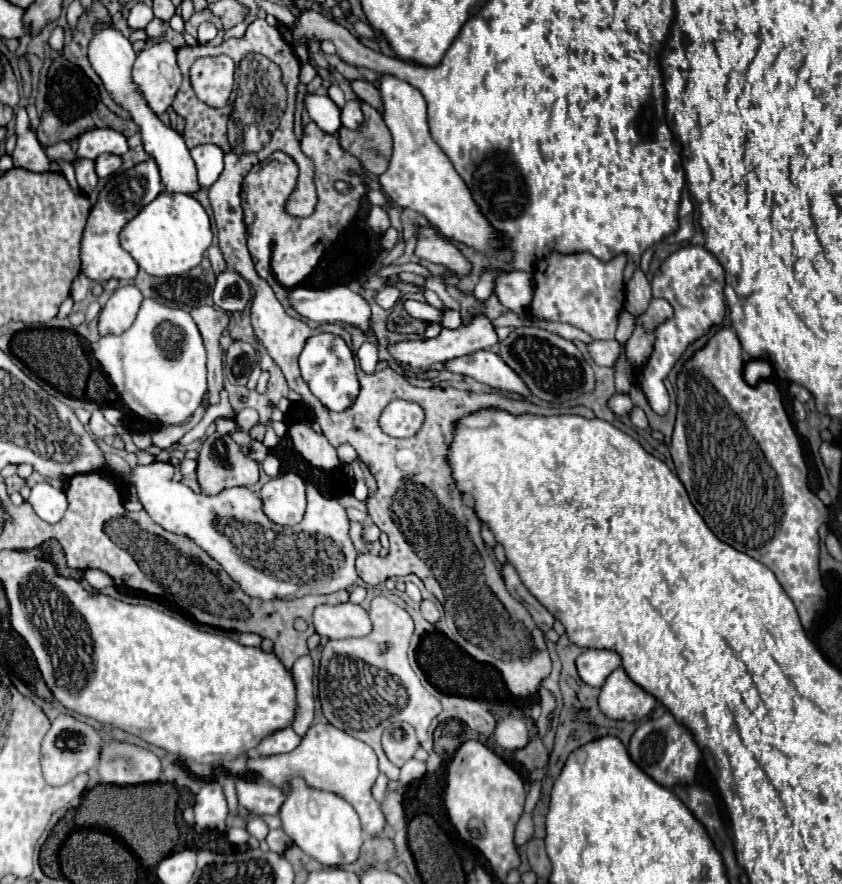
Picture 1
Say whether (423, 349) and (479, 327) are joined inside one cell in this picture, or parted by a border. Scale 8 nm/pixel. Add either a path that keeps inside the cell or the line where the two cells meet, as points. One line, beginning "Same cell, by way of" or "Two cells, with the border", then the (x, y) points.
Same cell, by way of (455, 349)

